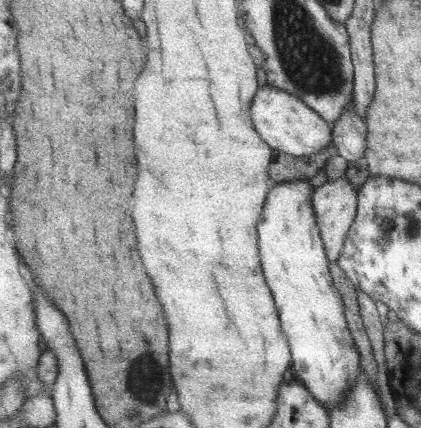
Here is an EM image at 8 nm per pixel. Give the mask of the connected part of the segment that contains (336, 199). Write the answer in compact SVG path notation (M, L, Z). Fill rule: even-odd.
M346 176L314 187L312 209L330 263L336 261L344 249L356 216L358 193Z

